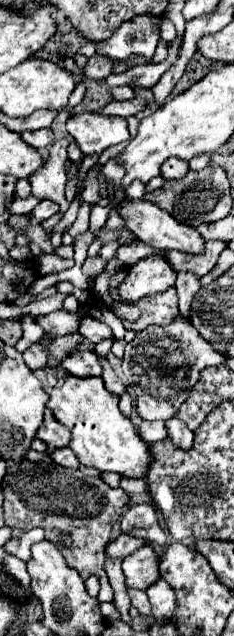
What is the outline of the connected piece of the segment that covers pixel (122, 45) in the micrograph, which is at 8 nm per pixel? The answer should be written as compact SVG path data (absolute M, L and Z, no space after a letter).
M136 16L120 26L112 34L110 40L102 42L98 46L98 54L110 56L114 60L128 58L130 54L144 54L144 56L154 56L154 50L160 42L160 16Z

